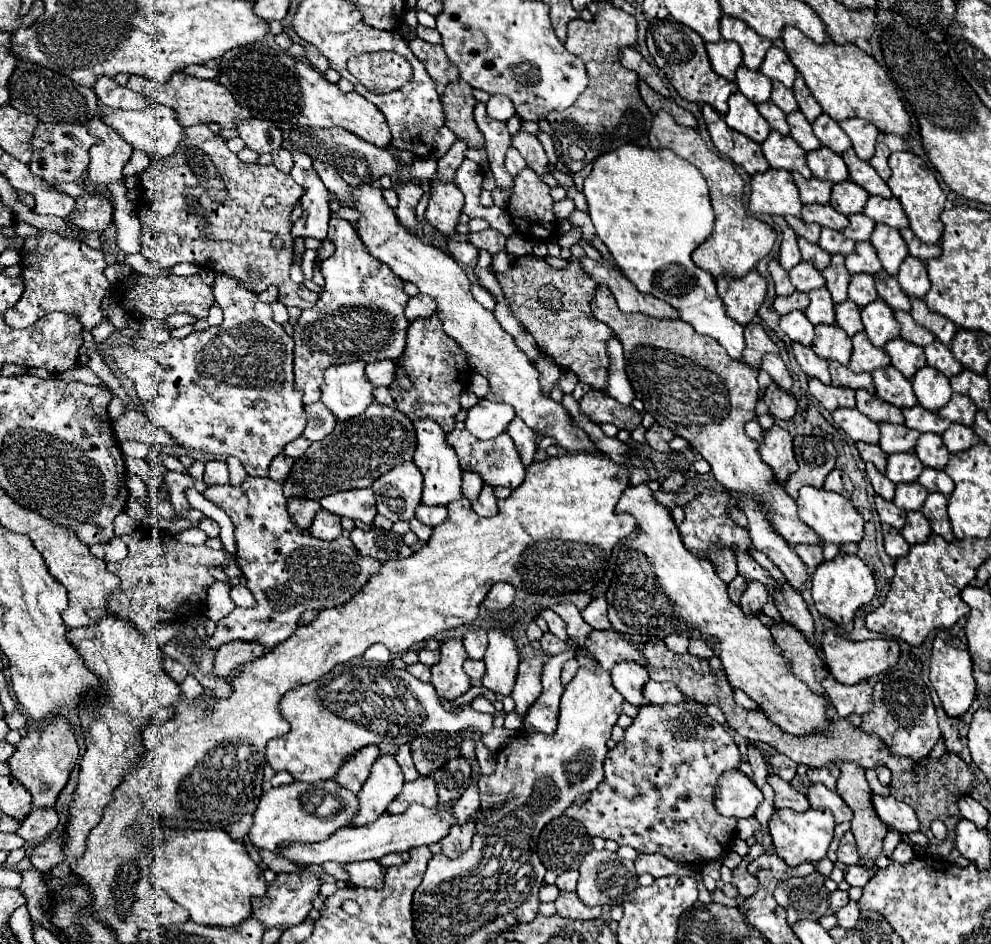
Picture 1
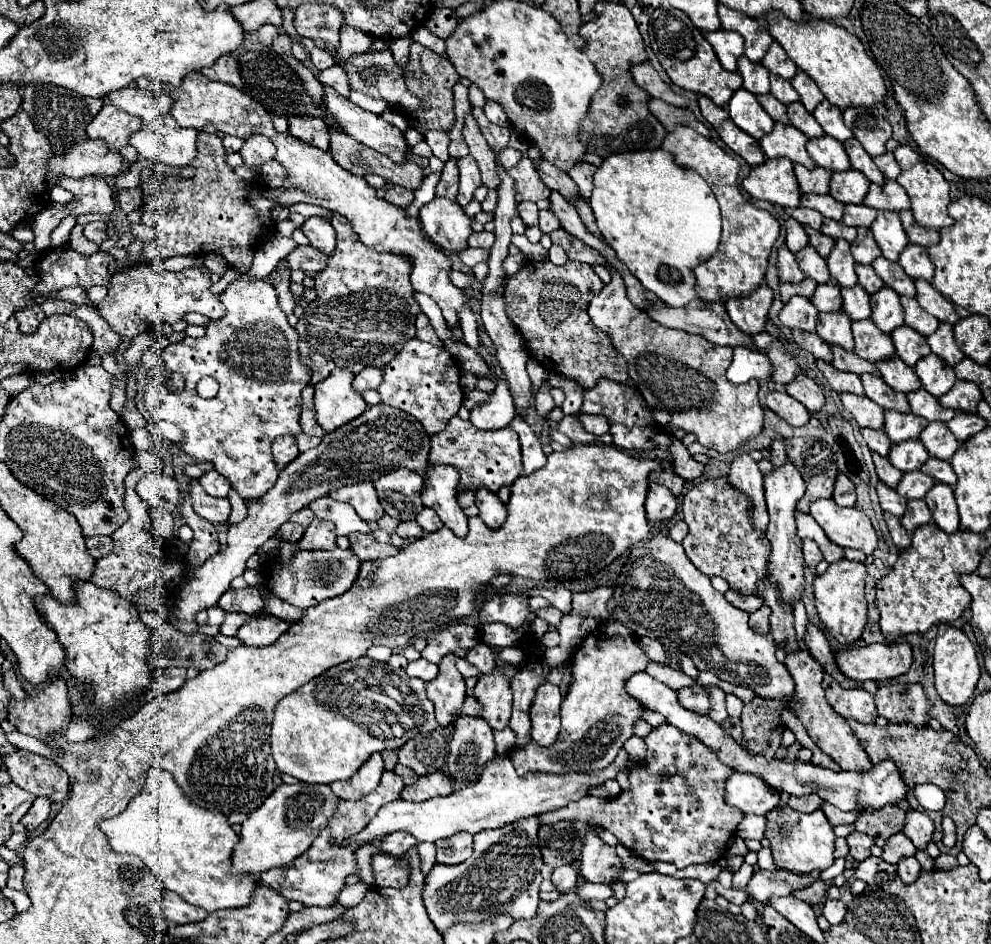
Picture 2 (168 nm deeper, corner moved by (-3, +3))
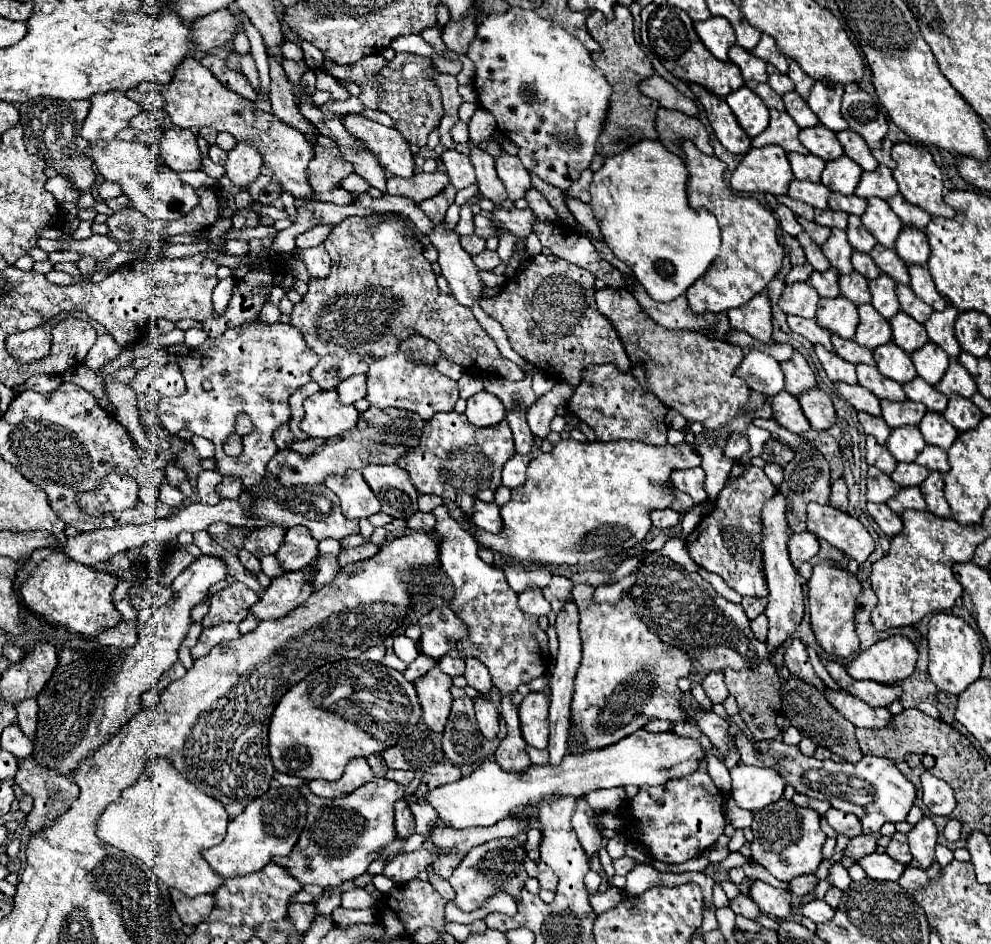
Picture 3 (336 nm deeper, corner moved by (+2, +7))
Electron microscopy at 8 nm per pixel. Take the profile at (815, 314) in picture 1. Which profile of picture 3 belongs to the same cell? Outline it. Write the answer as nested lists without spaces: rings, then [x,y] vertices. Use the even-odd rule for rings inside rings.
[[[827,269],[825,273],[813,271],[809,277],[809,285],[819,293],[819,297],[837,297],[839,295],[839,273],[837,269]]]

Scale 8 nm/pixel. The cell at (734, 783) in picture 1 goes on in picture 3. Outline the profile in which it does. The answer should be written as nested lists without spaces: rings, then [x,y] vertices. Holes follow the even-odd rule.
[[[739,763],[731,769],[731,795],[741,809],[759,811],[783,795],[785,781],[773,767],[749,767]]]

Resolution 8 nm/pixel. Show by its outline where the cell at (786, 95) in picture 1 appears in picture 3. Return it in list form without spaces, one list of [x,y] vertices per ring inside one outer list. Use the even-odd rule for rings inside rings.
[[[767,65],[767,73],[769,73],[769,81],[767,81],[767,83],[773,87],[775,93],[785,95],[785,93],[793,91],[793,83],[791,83],[791,79],[789,79],[787,75],[777,73],[777,71],[773,69],[773,65]]]

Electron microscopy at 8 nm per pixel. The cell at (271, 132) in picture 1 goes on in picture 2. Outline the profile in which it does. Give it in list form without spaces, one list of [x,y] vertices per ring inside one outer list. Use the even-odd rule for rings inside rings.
[[[252,135],[250,139],[244,141],[244,145],[238,153],[242,155],[246,167],[260,167],[260,165],[264,165],[266,161],[270,161],[274,157],[276,149],[270,143],[270,139],[262,137],[262,135]]]

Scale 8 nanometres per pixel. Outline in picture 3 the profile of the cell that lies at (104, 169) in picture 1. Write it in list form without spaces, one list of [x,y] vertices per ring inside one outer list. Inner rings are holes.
[[[121,91],[93,95],[89,115],[81,129],[81,137],[87,141],[115,139],[121,129],[129,127],[131,117],[141,111],[143,107],[125,97],[125,93]]]

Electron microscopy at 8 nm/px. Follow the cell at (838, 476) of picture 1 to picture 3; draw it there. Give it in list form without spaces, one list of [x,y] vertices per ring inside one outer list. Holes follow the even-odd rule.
[[[835,479],[831,483],[831,501],[829,501],[831,507],[835,509],[841,509],[841,511],[847,511],[847,485],[843,479]]]

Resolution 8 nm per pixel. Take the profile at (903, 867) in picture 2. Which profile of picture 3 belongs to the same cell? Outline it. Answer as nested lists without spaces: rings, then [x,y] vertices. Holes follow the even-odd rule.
[[[907,865],[905,871],[903,871],[903,875],[899,877],[899,885],[903,889],[907,889],[909,893],[921,889],[921,885],[925,885],[925,881],[929,881],[929,877],[925,875],[925,871],[919,869],[919,867],[911,867],[911,865]]]

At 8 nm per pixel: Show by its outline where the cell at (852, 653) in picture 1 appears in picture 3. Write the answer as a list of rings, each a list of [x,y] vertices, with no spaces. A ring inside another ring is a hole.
[[[891,635],[861,651],[845,669],[853,679],[871,679],[885,685],[909,677],[917,663],[917,649],[903,635]]]

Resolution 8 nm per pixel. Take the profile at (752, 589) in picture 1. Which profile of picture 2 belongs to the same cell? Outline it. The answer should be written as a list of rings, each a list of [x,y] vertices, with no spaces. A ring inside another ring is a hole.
[[[762,607],[762,609],[758,609],[756,613],[750,615],[750,627],[752,627],[756,633],[766,635],[766,633],[770,633],[770,623],[768,623],[768,619],[770,619],[770,607]]]

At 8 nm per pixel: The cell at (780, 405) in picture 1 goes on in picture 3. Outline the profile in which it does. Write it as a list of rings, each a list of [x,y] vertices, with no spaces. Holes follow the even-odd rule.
[[[779,391],[777,395],[773,395],[769,399],[769,403],[771,403],[771,409],[773,409],[773,419],[781,427],[789,429],[791,433],[801,435],[811,427],[809,421],[805,421],[805,415],[801,413],[801,407],[797,405],[797,399],[793,395],[789,395],[787,391]]]

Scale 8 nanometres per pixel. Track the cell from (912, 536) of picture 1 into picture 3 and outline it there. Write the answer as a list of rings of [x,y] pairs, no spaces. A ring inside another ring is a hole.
[[[919,487],[901,489],[893,499],[887,501],[887,505],[889,505],[897,515],[901,515],[905,509],[917,509],[917,511],[925,511],[925,509],[927,509],[925,499],[923,499]]]

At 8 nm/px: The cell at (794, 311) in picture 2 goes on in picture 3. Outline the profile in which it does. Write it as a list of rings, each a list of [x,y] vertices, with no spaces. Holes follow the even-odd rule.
[[[793,283],[793,285],[785,285],[783,295],[779,299],[779,307],[787,315],[813,319],[817,311],[817,301],[819,301],[817,291],[813,291],[809,283]]]

